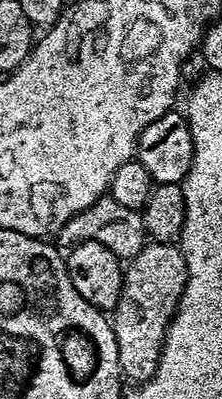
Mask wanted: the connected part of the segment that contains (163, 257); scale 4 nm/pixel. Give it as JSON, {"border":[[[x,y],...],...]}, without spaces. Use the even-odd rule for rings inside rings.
{"border":[[[147,242],[136,256],[126,261],[123,285],[117,306],[110,317],[117,338],[119,371],[131,382],[142,382],[157,370],[163,339],[185,290],[187,267],[181,250],[174,243]]]}

